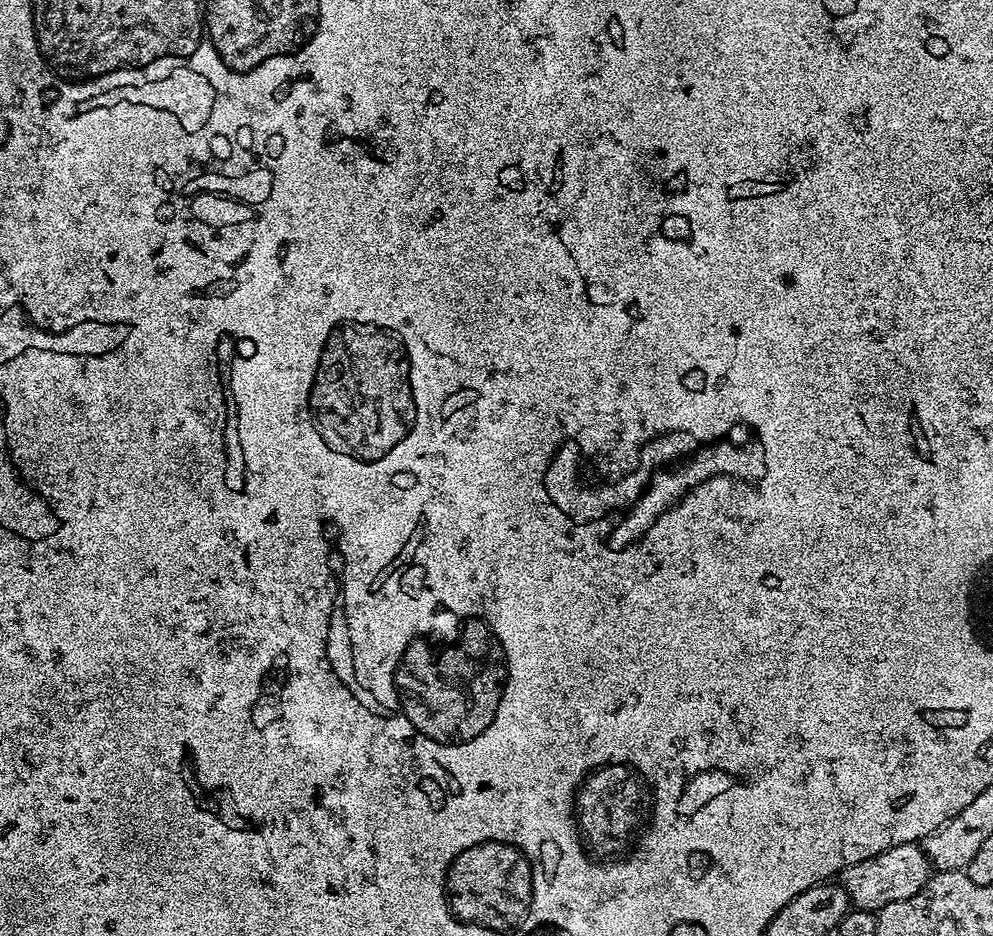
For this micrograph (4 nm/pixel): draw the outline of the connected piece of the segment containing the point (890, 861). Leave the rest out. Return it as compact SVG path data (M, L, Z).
M919 843L894 846L866 862L854 862L840 873L839 883L846 890L853 909L862 912L879 912L890 906L890 902L902 902L902 898L911 898L926 886L930 875L927 851Z

